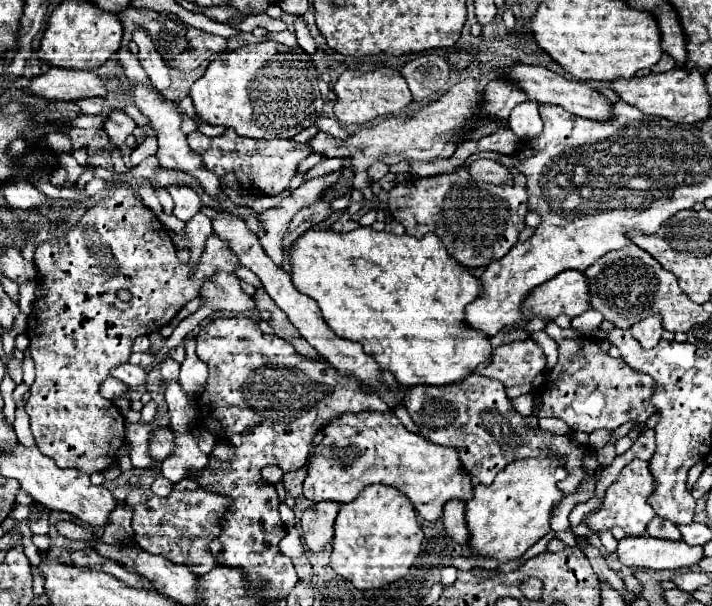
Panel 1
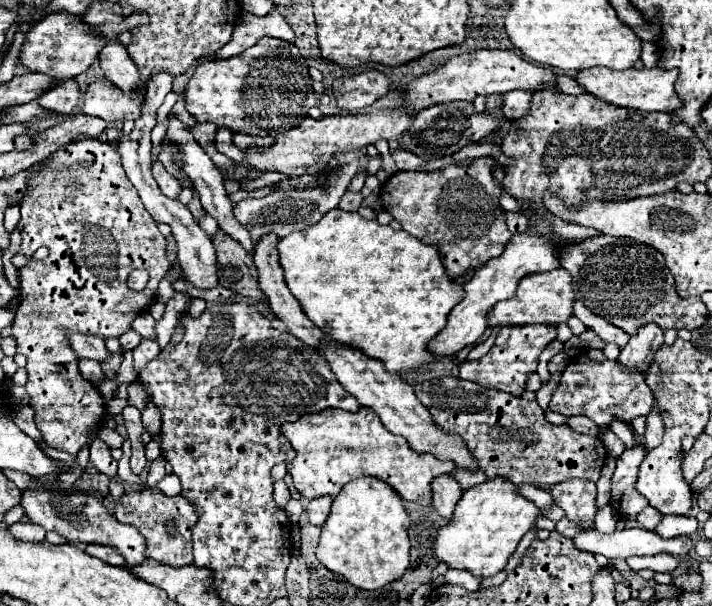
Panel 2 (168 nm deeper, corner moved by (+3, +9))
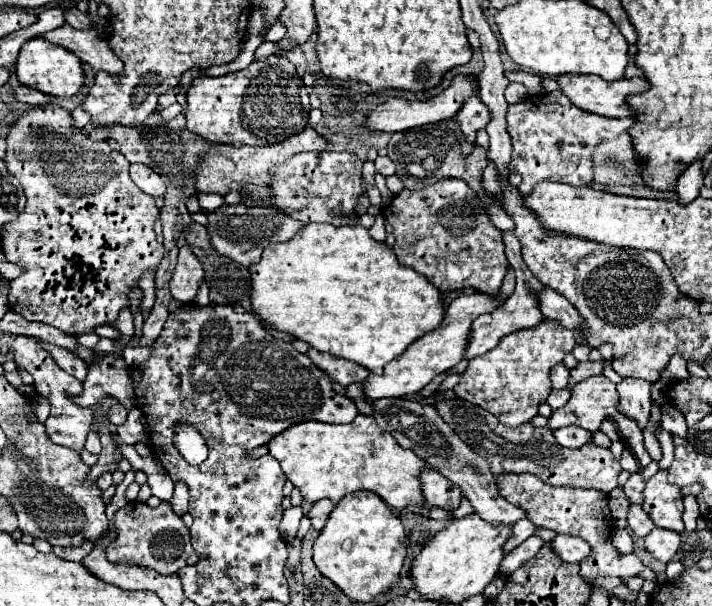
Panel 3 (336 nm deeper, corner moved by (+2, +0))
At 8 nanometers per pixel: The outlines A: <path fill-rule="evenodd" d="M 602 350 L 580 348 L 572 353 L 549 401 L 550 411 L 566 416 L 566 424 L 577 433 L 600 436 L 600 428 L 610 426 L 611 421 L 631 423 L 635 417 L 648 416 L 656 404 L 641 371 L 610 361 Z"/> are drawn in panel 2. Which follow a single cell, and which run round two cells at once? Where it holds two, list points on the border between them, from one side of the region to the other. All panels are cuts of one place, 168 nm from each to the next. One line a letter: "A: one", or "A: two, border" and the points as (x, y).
A: two, border (567, 417), (575, 415), (587, 416), (599, 428)

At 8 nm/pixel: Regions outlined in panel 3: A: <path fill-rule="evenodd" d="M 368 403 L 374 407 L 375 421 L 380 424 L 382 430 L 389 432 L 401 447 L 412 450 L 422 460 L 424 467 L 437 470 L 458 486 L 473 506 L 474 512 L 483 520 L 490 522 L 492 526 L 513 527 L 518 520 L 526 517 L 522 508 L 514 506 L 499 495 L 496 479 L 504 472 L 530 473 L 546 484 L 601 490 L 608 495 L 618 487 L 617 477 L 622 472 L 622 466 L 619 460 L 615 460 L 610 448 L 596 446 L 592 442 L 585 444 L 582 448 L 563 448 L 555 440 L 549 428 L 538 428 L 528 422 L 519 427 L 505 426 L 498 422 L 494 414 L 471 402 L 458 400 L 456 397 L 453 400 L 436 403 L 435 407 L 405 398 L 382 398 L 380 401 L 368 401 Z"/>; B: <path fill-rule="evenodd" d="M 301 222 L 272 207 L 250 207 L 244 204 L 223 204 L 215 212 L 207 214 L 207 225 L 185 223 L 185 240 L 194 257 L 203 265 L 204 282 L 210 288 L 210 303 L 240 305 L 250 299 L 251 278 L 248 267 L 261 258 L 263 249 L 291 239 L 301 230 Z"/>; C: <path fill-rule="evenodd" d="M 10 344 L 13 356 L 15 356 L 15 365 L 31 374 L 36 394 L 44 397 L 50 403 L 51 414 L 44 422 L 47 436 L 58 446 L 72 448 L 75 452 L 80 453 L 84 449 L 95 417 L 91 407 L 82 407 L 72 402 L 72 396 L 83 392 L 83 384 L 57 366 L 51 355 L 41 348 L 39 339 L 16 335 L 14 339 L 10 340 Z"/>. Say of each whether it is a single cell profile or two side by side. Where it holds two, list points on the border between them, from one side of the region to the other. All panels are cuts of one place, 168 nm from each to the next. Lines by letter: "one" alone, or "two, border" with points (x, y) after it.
A: two, border (435, 406), (440, 417), (474, 451), (487, 460), (495, 479)
B: two, border (206, 226), (210, 245), (222, 256), (234, 259), (247, 267)
C: one

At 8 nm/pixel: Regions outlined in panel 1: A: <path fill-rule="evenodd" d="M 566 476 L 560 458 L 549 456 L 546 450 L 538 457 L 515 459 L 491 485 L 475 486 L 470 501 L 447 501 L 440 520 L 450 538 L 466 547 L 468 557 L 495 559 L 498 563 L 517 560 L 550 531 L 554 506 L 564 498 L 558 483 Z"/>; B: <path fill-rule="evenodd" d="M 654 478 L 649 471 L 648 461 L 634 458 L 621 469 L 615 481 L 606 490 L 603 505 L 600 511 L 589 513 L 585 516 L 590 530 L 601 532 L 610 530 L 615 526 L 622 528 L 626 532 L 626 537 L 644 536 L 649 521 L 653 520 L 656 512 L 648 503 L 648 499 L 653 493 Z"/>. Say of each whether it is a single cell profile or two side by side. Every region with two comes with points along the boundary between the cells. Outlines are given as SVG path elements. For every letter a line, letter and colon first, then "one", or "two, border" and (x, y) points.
A: two, border (466, 501), (464, 503), (464, 522), (468, 530), (466, 546)
B: one

